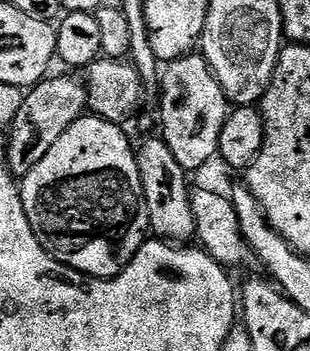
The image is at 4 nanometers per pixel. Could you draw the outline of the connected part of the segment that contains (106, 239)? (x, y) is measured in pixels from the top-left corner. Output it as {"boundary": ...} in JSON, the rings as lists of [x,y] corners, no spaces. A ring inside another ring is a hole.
{"boundary":[[[95,116],[80,118],[74,124],[70,124],[70,128],[66,128],[66,132],[62,132],[62,137],[55,142],[54,148],[50,148],[50,152],[46,152],[46,156],[42,156],[42,160],[37,166],[19,183],[26,220],[30,220],[30,228],[34,228],[34,236],[38,236],[42,248],[46,248],[46,252],[50,252],[50,256],[58,259],[63,266],[74,268],[78,272],[88,275],[89,278],[117,278],[134,260],[136,253],[144,247],[150,234],[146,196],[144,195],[144,185],[138,176],[136,152],[133,143],[128,143],[127,136],[120,130],[123,129],[117,123],[108,122],[104,118]]]}

